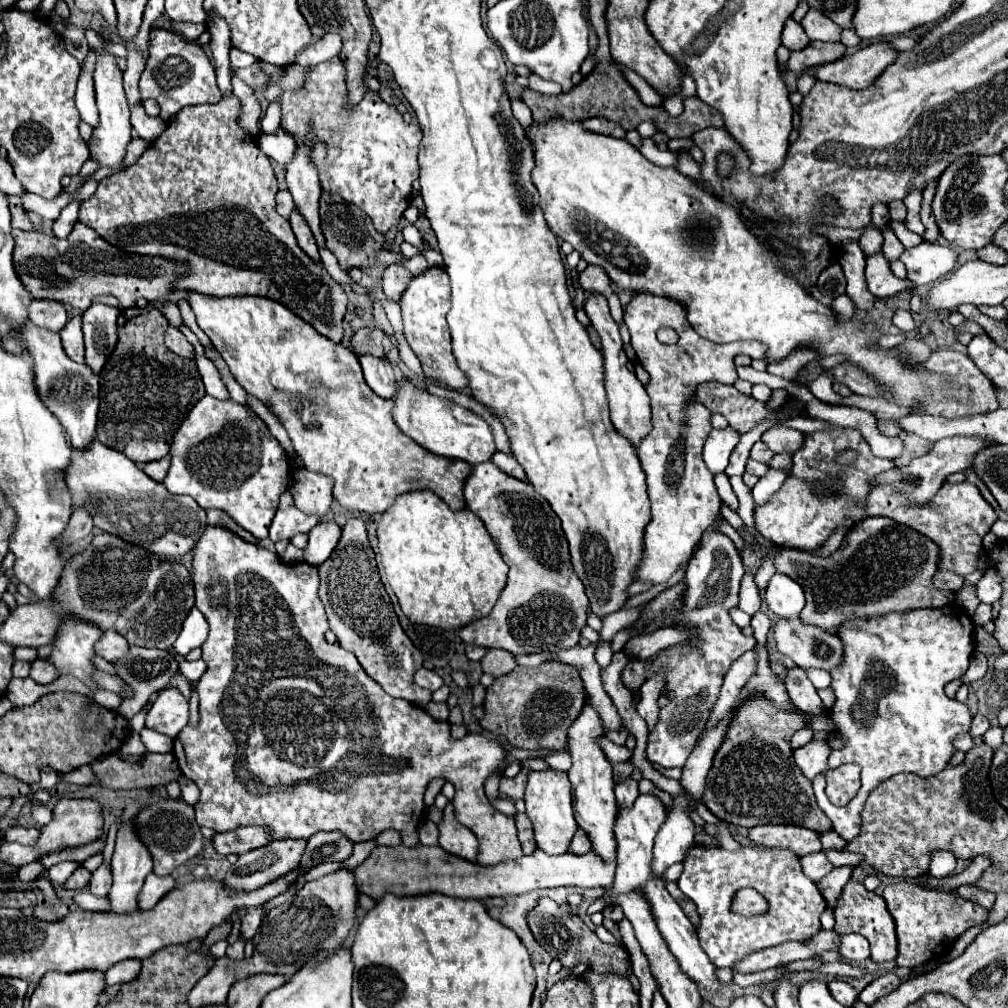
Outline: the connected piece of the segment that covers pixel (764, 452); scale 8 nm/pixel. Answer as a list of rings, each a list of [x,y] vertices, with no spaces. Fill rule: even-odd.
[[[760,440],[760,442],[756,442],[754,446],[752,446],[752,452],[750,452],[750,458],[752,460],[758,460],[758,462],[764,462],[764,464],[768,464],[772,458],[774,458],[774,452]]]

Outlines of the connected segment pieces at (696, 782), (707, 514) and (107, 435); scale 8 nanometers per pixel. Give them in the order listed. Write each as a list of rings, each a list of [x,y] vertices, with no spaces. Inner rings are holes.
[[[730,714],[714,730],[704,734],[700,746],[690,754],[690,758],[686,762],[684,776],[682,776],[682,786],[696,800],[700,800],[700,796],[704,792],[704,778],[706,778],[710,766],[712,766],[712,756],[714,756],[714,752],[718,750],[718,746],[722,742],[728,720],[730,720]]]
[[[646,292],[634,294],[632,302],[624,310],[624,322],[632,336],[632,348],[644,370],[650,374],[650,384],[646,386],[646,392],[650,396],[652,410],[652,430],[636,446],[648,480],[652,520],[644,530],[644,550],[634,570],[634,578],[658,586],[666,584],[680,568],[688,568],[694,548],[702,538],[702,532],[714,522],[722,506],[722,500],[714,486],[714,478],[702,462],[702,446],[712,430],[712,414],[710,410],[688,402],[696,386],[704,382],[714,380],[722,384],[734,384],[738,378],[734,366],[736,354],[762,358],[766,348],[760,342],[714,344],[710,340],[704,340],[694,332],[686,318],[686,310],[678,306],[678,302]],[[664,326],[670,326],[678,332],[680,340],[674,346],[658,342],[656,332]],[[682,420],[688,420],[688,424],[682,426]]]
[[[126,308],[118,318],[118,342],[106,366],[100,372],[100,414],[98,414],[98,440],[104,446],[110,446],[122,454],[126,454],[132,462],[140,462],[138,466],[160,460],[166,456],[172,436],[178,426],[184,422],[186,414],[192,406],[206,394],[202,376],[196,368],[194,358],[182,358],[168,350],[164,344],[164,334],[168,330],[168,318],[156,308]]]

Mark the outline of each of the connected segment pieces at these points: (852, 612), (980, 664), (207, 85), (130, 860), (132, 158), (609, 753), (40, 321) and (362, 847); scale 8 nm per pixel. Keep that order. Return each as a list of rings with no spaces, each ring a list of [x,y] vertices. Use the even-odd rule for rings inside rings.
[[[866,518],[844,536],[840,548],[828,558],[816,558],[792,548],[778,548],[776,570],[802,586],[806,599],[802,622],[838,634],[842,624],[852,618],[866,620],[890,612],[940,608],[954,602],[952,592],[932,588],[936,560],[938,546],[926,536],[890,518]]]
[[[974,652],[972,658],[970,658],[970,668],[966,670],[966,674],[962,676],[962,682],[970,684],[974,680],[980,680],[988,670],[988,664],[986,664],[986,656],[982,652]]]
[[[152,28],[149,35],[149,58],[146,63],[146,70],[140,76],[140,100],[156,100],[162,110],[162,120],[170,120],[178,110],[184,106],[194,104],[216,104],[220,102],[222,94],[216,86],[214,66],[206,52],[182,36]]]
[[[126,822],[116,838],[112,856],[112,888],[108,894],[110,910],[114,914],[138,912],[138,894],[146,876],[152,872],[152,858],[146,846],[134,836],[132,822]]]
[[[142,138],[132,139],[126,149],[126,156],[124,158],[124,164],[122,164],[122,169],[136,163],[138,158],[145,152],[146,148],[148,148],[148,143],[142,140]]]
[[[603,736],[597,740],[598,743],[605,743],[601,745],[605,748],[605,755],[611,763],[625,762],[630,760],[632,751],[628,750],[625,745],[619,746],[611,742],[606,736]]]
[[[32,300],[28,310],[30,310],[32,322],[50,332],[60,332],[68,322],[64,306],[54,300]]]
[[[366,841],[356,843],[353,848],[353,854],[344,862],[345,866],[353,869],[360,865],[368,856],[370,852],[377,846],[376,841]]]

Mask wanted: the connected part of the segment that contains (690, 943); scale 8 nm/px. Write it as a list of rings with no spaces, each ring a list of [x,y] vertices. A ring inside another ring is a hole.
[[[640,794],[630,810],[620,810],[620,814],[616,818],[616,842],[618,842],[616,878],[614,878],[614,884],[604,892],[602,900],[607,901],[610,906],[614,905],[614,898],[618,898],[620,894],[640,892],[648,900],[654,922],[656,922],[664,942],[668,944],[668,950],[678,960],[682,972],[692,982],[696,982],[700,988],[704,988],[706,996],[714,998],[720,992],[720,980],[716,976],[716,966],[710,962],[706,952],[700,948],[696,928],[686,918],[686,914],[682,912],[678,902],[668,894],[664,880],[654,876],[654,872],[652,872],[652,846],[654,846],[654,838],[664,822],[666,822],[666,808],[664,808],[662,800],[656,798],[654,794]]]

